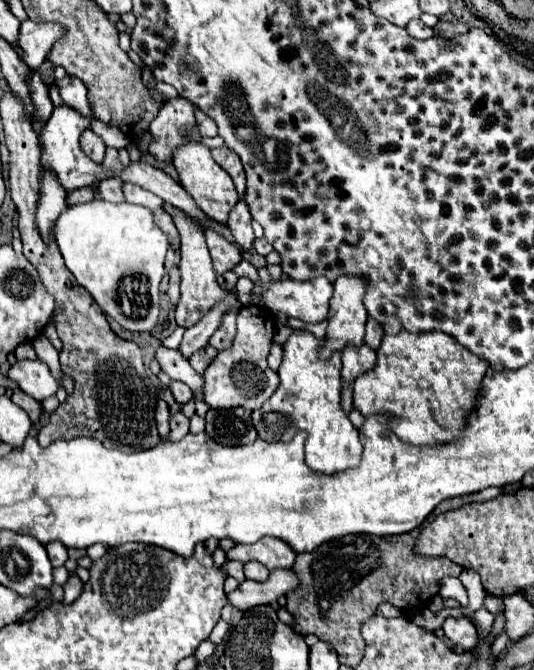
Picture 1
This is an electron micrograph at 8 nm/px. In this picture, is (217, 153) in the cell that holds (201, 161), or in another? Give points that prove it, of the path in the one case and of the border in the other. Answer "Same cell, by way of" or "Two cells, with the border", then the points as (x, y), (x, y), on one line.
Two cells, with the border (210, 149), (214, 162), (230, 175), (230, 178), (234, 181), (238, 196), (242, 197)

